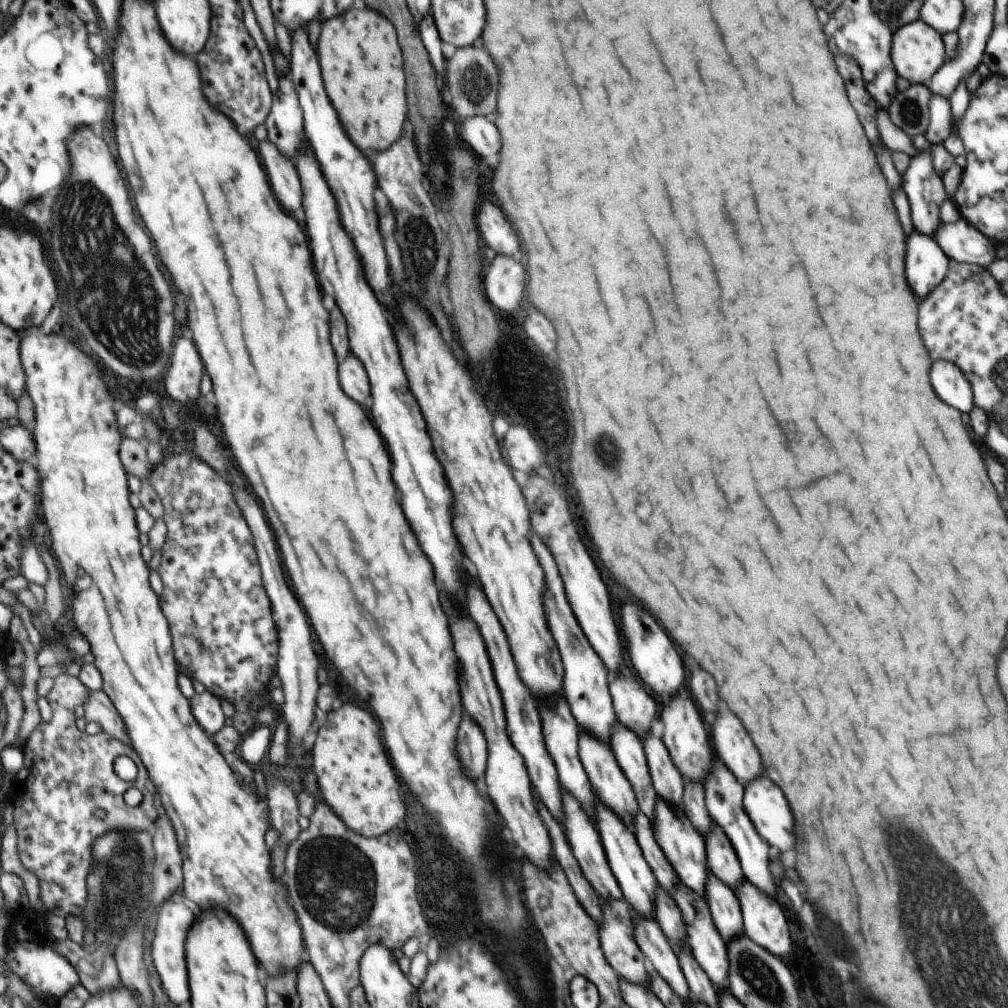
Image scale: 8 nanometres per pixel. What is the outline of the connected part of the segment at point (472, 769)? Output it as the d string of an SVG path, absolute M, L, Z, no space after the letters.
M463 718L463 728L459 728L459 756L463 756L463 772L467 772L469 780L477 780L485 770L485 740L481 730Z

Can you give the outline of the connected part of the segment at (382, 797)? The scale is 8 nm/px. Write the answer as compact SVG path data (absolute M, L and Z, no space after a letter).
M347 702L339 710L333 710L313 737L312 770L323 792L325 802L356 833L364 837L376 837L397 826L405 808L399 798L399 784L393 768L383 752L377 722L355 704Z

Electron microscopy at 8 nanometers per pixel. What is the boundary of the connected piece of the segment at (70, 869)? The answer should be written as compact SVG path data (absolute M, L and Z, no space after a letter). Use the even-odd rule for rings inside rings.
M63 673L55 678L53 690L46 696L53 712L52 718L47 723L41 721L27 738L24 748L21 749L24 756L23 768L14 778L13 795L11 796L11 803L14 807L13 826L18 834L19 858L23 866L39 880L39 896L41 896L43 904L48 912L57 916L63 918L69 914L79 916L85 926L84 908L89 898L88 876L94 866L94 842L109 831L131 830L133 832L143 829L153 831L155 830L153 822L157 822L157 818L159 818L157 804L155 804L155 800L151 800L151 796L157 796L157 790L149 780L149 774L147 774L145 764L141 762L141 756L133 750L133 747L117 740L104 730L96 735L79 730L75 710L79 706L85 708L92 692L77 676ZM119 756L133 758L139 766L138 772L141 772L141 776L138 774L134 781L121 780L113 770L113 764ZM129 788L143 790L143 801L137 807L131 807L125 802L125 792ZM99 808L105 812L105 817L95 816L95 810L99 810Z

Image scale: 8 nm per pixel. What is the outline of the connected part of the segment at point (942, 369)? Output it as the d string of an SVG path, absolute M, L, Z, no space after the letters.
M943 360L935 362L935 368L931 368L931 384L935 384L939 400L947 400L951 408L963 414L973 408L973 387L958 365Z

